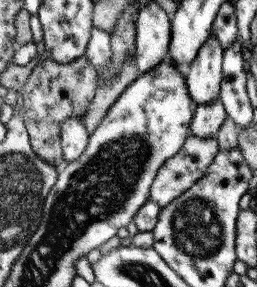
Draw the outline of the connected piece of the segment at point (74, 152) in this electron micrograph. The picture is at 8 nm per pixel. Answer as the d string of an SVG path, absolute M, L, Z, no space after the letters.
M65 117L61 121L60 144L65 163L73 162L81 157L81 154L86 150L88 138L82 117Z

